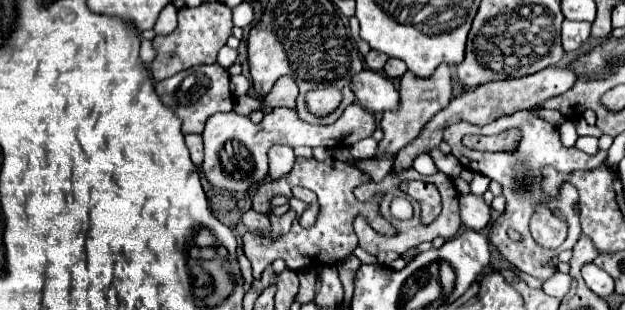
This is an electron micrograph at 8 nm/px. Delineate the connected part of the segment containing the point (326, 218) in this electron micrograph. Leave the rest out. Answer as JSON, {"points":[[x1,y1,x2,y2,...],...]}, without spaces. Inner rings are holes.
{"points":[[297,157,293,169,285,177,275,179,275,181,263,181,253,195,253,209,267,213,271,207,271,199,275,195,285,195,285,197,289,197,288,204,296,212,297,217,289,232,279,236,276,240,255,237,255,235,243,237,243,251,253,265,253,277,259,279,263,269,276,259,283,259,288,269,300,271,305,267,317,269,321,265,335,265,337,261,343,261,345,257,349,257,355,251,355,247,359,245,357,235,353,231,353,217,359,215,359,205,361,205,357,199,351,199,351,193,361,183,365,183,365,173,361,173,357,167,341,163,333,157,327,157,323,161,317,161,313,157,311,159],[295,185,307,187,307,189,315,191,315,195,319,197,319,215,317,215,315,225,309,229,305,229,299,224,299,216,302,214,304,203,291,195,291,189]]}

